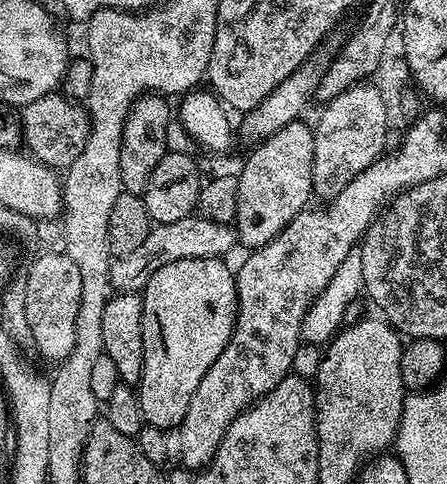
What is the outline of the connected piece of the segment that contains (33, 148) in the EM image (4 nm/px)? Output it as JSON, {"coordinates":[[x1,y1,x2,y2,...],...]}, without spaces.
{"coordinates":[[60,91,49,92,43,98,35,98,35,102,26,104,24,108,20,109,19,115,24,147,27,149,28,155,32,156,34,160,38,160,40,164,45,164,54,170,67,170,71,166,71,162,75,162,75,158,79,158,79,154,83,154,83,146,87,146,89,137,89,113,78,101,68,100]]}

